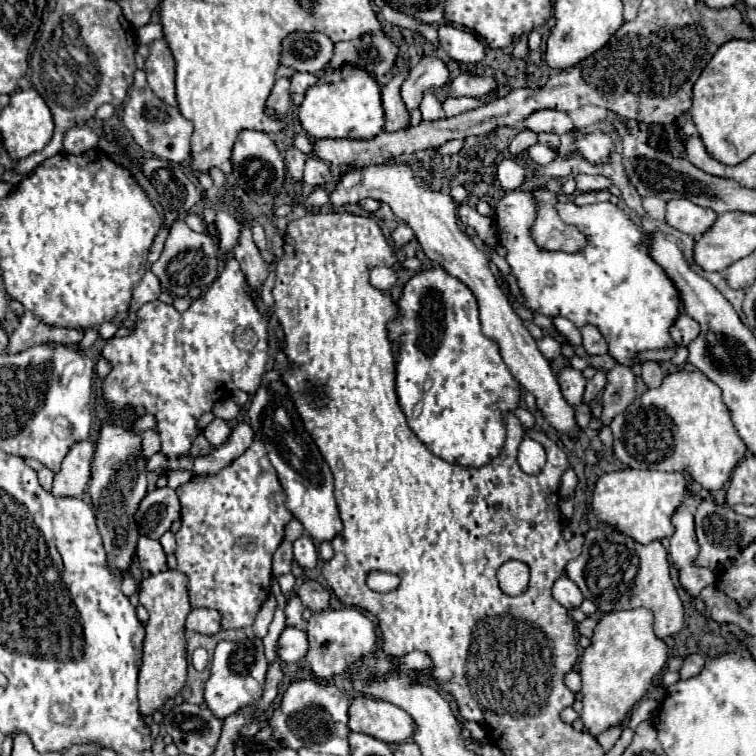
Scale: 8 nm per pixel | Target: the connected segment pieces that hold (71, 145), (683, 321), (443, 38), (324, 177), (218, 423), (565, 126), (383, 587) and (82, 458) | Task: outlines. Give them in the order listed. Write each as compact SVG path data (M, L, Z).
M74 126L64 132L64 150L68 154L82 154L84 150L92 150L98 144L98 134L90 126Z
M684 312L678 314L676 322L670 328L670 334L672 334L672 338L678 346L688 346L688 342L692 342L692 338L696 338L698 332L700 332L698 322L694 318L690 318L688 314L684 314Z
M453 25L438 26L440 46L460 64L476 64L484 58L484 44L476 38L472 30L457 28Z
M316 158L306 160L306 170L304 170L304 182L312 188L316 186L326 186L332 180L330 166L326 162L316 162Z
M214 418L214 420L204 428L204 438L210 442L212 448L220 448L222 444L228 442L230 432L232 432L232 428L228 426L226 420L222 420L222 418Z
M536 110L524 120L524 128L532 132L554 132L564 134L568 130L574 130L572 120L560 112L560 110Z
M372 572L368 576L368 586L376 592L388 592L394 590L400 584L400 578L392 576L392 574L384 574L384 572Z
M84 440L70 448L60 472L54 476L52 494L56 498L78 498L90 482L90 464L94 456L92 442Z

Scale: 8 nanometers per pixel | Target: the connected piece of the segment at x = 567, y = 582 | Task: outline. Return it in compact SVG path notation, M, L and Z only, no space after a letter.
M560 578L552 588L552 596L554 596L554 600L558 600L568 610L578 608L584 600L584 594L580 592L580 588L570 578Z

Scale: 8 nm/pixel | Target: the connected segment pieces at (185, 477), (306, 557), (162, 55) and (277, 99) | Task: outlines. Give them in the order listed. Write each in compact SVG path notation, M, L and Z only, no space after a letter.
M171 470L167 474L167 486L176 490L179 486L185 484L192 478L192 471L189 470Z
M308 534L300 536L294 542L294 560L306 570L306 568L314 568L318 562L318 550L312 542L312 538Z
M164 38L154 40L150 46L150 56L146 60L146 74L152 92L166 104L176 106L176 92L174 92L174 56L164 42Z
M280 78L274 84L274 88L272 88L270 96L268 96L268 102L266 102L266 112L268 114L276 114L276 116L282 118L288 112L288 108L290 108L290 92L288 92L288 88L290 88L288 78Z

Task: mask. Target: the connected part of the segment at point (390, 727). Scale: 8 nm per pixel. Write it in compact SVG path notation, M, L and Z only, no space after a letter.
M356 696L348 708L348 728L390 744L408 740L414 732L414 722L390 702Z

